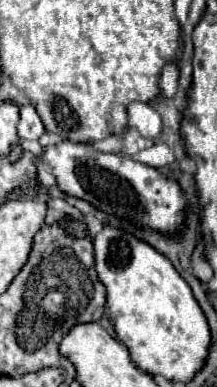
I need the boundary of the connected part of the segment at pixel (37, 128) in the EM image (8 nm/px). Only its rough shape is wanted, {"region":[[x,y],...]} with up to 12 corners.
{"region":[[21,106],[19,138],[39,140],[45,134],[33,106]]}

